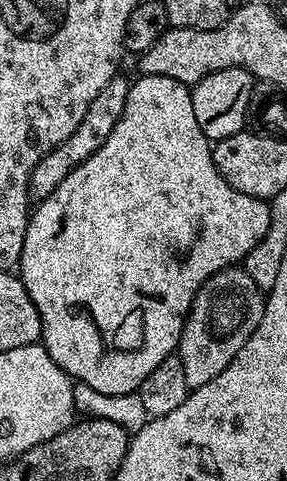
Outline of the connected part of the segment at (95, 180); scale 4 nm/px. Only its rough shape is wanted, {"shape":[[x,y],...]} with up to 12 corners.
{"shape":[[129,84],[31,210],[20,282],[73,382],[137,392],[269,202],[191,88]]}

